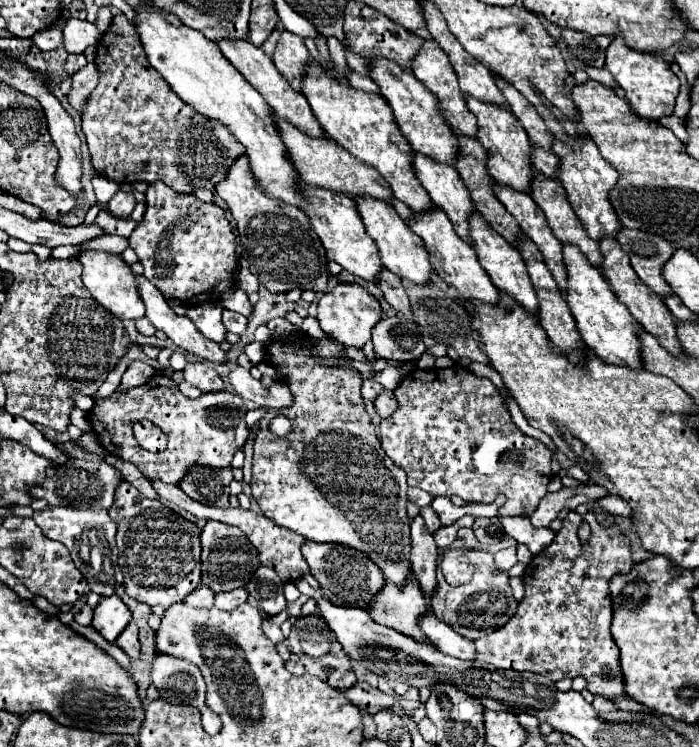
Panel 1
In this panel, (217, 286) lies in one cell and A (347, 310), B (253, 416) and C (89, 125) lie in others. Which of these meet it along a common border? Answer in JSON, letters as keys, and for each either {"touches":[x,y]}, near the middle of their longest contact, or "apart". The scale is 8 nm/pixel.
{"A":"apart","B":"apart","C":{"touches":[170,187]}}

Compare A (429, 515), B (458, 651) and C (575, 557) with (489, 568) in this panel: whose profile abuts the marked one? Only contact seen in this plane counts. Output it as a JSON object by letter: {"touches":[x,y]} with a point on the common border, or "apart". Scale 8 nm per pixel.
{"A":"apart","B":{"touches":[450,627]},"C":{"touches":[501,626]}}

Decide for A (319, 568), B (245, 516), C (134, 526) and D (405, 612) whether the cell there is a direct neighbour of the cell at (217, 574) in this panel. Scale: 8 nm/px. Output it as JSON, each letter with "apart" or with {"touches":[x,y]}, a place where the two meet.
{"A":"apart","B":{"touches":[243,533]},"C":{"touches":[200,555]},"D":"apart"}

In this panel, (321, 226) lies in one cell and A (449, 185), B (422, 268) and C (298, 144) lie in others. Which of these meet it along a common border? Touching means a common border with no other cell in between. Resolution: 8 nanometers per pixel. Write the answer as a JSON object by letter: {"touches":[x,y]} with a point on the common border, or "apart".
{"A":"apart","B":{"touches":[367,233]},"C":{"touches":[325,188]}}

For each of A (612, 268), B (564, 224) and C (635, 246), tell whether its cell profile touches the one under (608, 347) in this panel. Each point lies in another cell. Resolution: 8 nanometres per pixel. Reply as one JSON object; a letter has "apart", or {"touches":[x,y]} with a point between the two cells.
{"A":{"touches":[618,299]},"B":{"touches":[582,252]},"C":"apart"}

